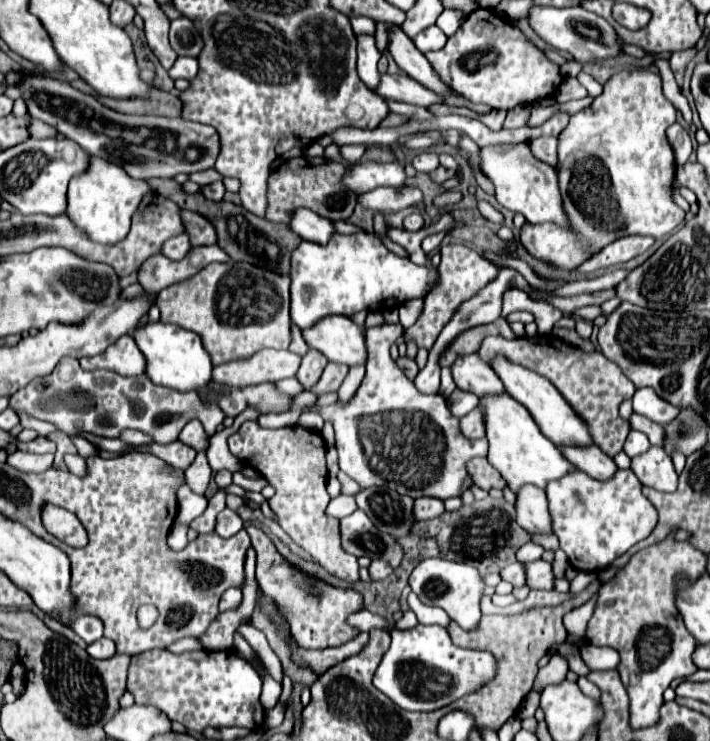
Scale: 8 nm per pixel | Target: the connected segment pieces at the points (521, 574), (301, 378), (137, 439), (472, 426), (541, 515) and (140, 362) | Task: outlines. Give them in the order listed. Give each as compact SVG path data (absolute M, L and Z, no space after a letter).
M513 563L501 571L503 581L511 581L515 587L525 583L525 565L523 563Z
M309 349L309 351L305 353L305 357L303 357L303 361L301 361L299 371L297 371L297 381L299 381L305 389L309 389L311 385L315 385L315 383L319 381L319 375L323 373L325 365L327 365L327 359L325 359L319 351Z
M125 431L123 435L119 435L121 441L131 443L131 445L143 445L143 443L153 443L151 435L143 435L143 431Z
M477 405L471 413L461 417L461 433L469 439L483 437L485 435L485 423L483 423L483 407Z
M523 487L517 493L517 523L531 535L553 533L545 491L539 487Z
M123 335L117 339L115 345L109 345L103 353L93 355L93 357L81 357L81 367L83 369L109 369L119 375L145 375L145 355L139 351L135 345L135 339L131 335Z

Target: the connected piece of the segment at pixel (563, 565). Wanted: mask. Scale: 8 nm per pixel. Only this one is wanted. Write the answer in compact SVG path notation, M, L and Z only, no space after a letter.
M559 549L559 551L555 553L555 561L553 561L553 571L555 571L557 579L559 579L559 577L565 577L565 569L567 569L567 567L569 567L567 555Z

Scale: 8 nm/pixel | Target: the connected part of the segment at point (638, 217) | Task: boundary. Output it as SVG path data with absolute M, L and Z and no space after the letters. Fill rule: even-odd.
M649 69L619 71L607 83L605 91L585 109L575 113L569 125L559 135L559 187L563 193L563 207L569 215L571 227L575 227L579 239L553 223L525 225L521 229L521 243L525 249L561 269L575 269L595 251L603 249L611 241L625 235L649 235L655 239L665 237L677 229L685 211L671 199L671 181L675 175L675 159L665 129L675 123L677 109L663 95L661 75ZM609 199L615 205L615 213L609 213Z

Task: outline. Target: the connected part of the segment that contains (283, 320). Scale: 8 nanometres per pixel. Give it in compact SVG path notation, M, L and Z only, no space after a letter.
M243 261L211 263L183 283L163 289L157 297L161 321L201 335L215 365L251 357L259 349L287 349L291 341L289 277Z

